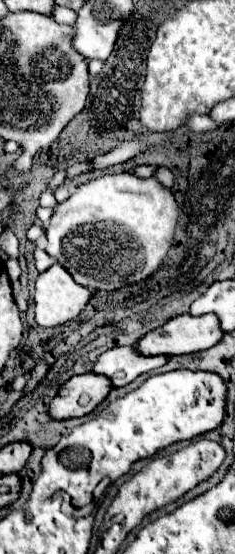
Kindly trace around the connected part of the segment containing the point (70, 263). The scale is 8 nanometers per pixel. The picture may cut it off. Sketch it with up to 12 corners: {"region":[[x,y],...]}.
{"region":[[103,175],[55,207],[45,251],[93,293],[151,277],[175,195]]}

